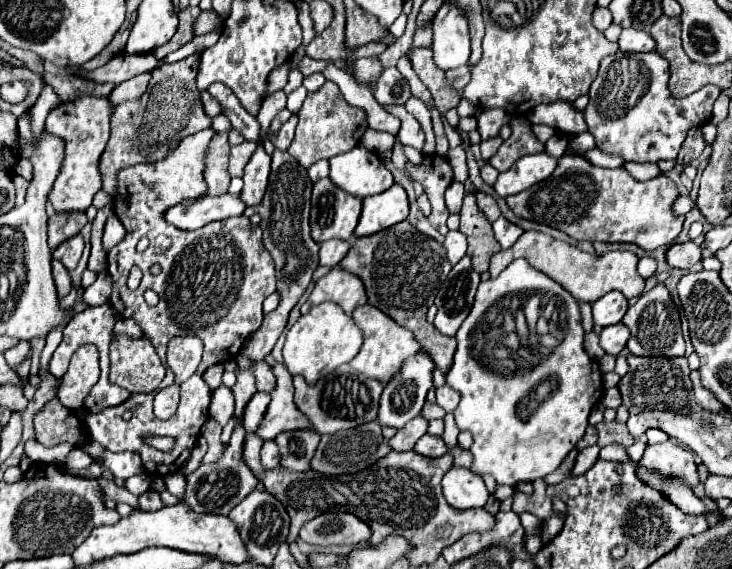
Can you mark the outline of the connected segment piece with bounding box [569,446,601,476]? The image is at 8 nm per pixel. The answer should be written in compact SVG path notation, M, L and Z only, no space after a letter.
M587 446L587 448L583 448L583 450L579 450L579 454L577 454L577 460L575 460L575 466L571 468L571 476L579 476L579 474L585 474L595 462L597 462L597 458L599 458L599 446Z

